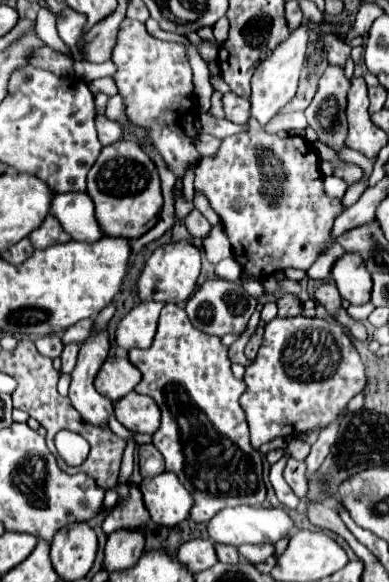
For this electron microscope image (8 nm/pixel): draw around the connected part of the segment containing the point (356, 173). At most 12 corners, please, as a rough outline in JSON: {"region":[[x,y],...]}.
{"region":[[335,158],[333,176],[347,186],[365,178],[363,168]]}

